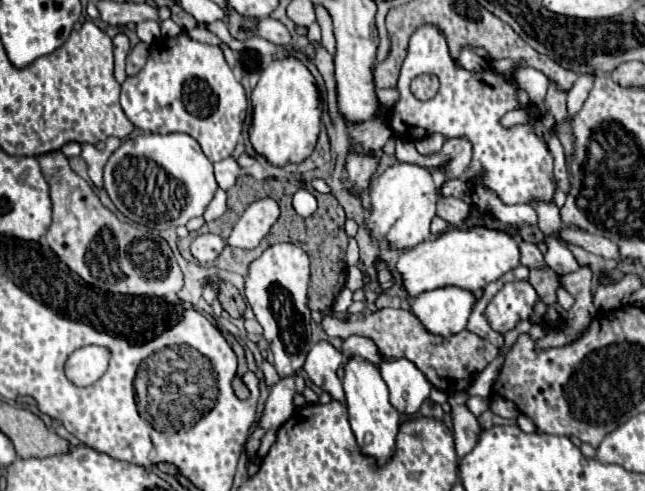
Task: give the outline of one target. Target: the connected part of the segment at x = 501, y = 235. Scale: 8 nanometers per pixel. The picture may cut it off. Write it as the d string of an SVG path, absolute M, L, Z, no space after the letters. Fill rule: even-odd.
M472 226L466 230L446 230L436 240L426 240L404 252L398 260L398 272L404 278L404 288L418 296L420 292L456 284L470 292L486 288L490 282L502 278L508 270L520 266L518 242L502 230L490 230L482 226Z

